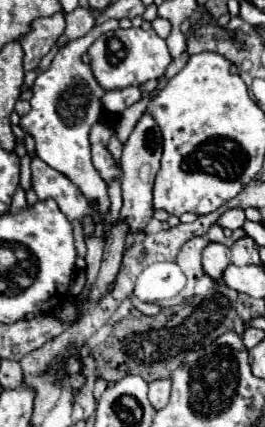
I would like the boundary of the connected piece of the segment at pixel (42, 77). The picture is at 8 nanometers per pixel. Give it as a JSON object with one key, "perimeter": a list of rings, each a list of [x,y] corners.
{"perimeter":[[[107,19],[103,25],[93,27],[91,33],[87,33],[81,39],[69,41],[63,49],[57,51],[55,59],[51,61],[47,71],[39,71],[31,91],[31,111],[27,115],[21,117],[19,127],[29,133],[35,141],[35,155],[45,161],[49,167],[53,167],[55,171],[63,173],[67,179],[71,179],[79,191],[85,195],[85,199],[93,205],[93,211],[99,213],[99,221],[93,219],[93,215],[83,217],[83,237],[85,237],[85,245],[87,245],[87,285],[85,289],[89,289],[89,285],[93,285],[93,281],[97,279],[99,273],[99,265],[101,265],[101,255],[103,255],[103,247],[105,247],[105,239],[111,233],[111,227],[105,223],[105,215],[109,213],[109,195],[107,195],[107,185],[105,181],[101,181],[101,177],[97,177],[97,171],[93,169],[91,163],[91,149],[89,149],[89,129],[99,121],[101,115],[101,97],[105,93],[105,89],[101,89],[97,85],[97,81],[93,81],[93,73],[89,73],[89,67],[81,61],[81,55],[89,49],[89,45],[107,31],[115,31],[119,27],[117,19]]]}

